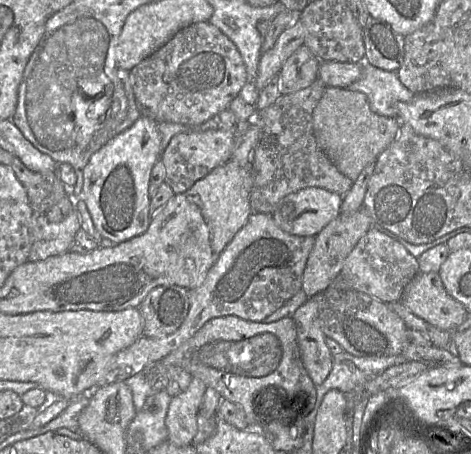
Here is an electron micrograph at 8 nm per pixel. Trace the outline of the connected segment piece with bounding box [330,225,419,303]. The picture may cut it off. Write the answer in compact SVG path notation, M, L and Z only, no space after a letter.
M376 225L366 232L346 257L343 267L330 286L354 289L370 294L383 302L401 299L404 288L419 273L419 260L395 238Z

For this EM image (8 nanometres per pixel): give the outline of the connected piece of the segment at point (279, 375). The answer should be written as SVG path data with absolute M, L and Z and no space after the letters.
M237 316L213 318L161 362L183 368L213 388L220 397L236 404L243 410L248 424L253 419L256 396L262 397L266 393L272 396L273 387L288 396L304 393L303 416L307 416L316 403L316 386L303 365L296 324L290 317L271 323L251 322Z

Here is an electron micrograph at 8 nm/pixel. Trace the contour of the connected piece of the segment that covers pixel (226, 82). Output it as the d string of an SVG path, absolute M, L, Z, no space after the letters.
M209 21L180 29L163 46L129 71L129 82L142 114L156 122L200 125L229 108L247 78L234 43Z

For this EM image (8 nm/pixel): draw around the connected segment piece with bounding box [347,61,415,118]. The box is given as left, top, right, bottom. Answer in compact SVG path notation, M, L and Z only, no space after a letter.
M367 61L362 62L361 77L347 88L365 94L375 113L395 118L396 104L415 97L415 94L400 82L397 72L376 68Z

